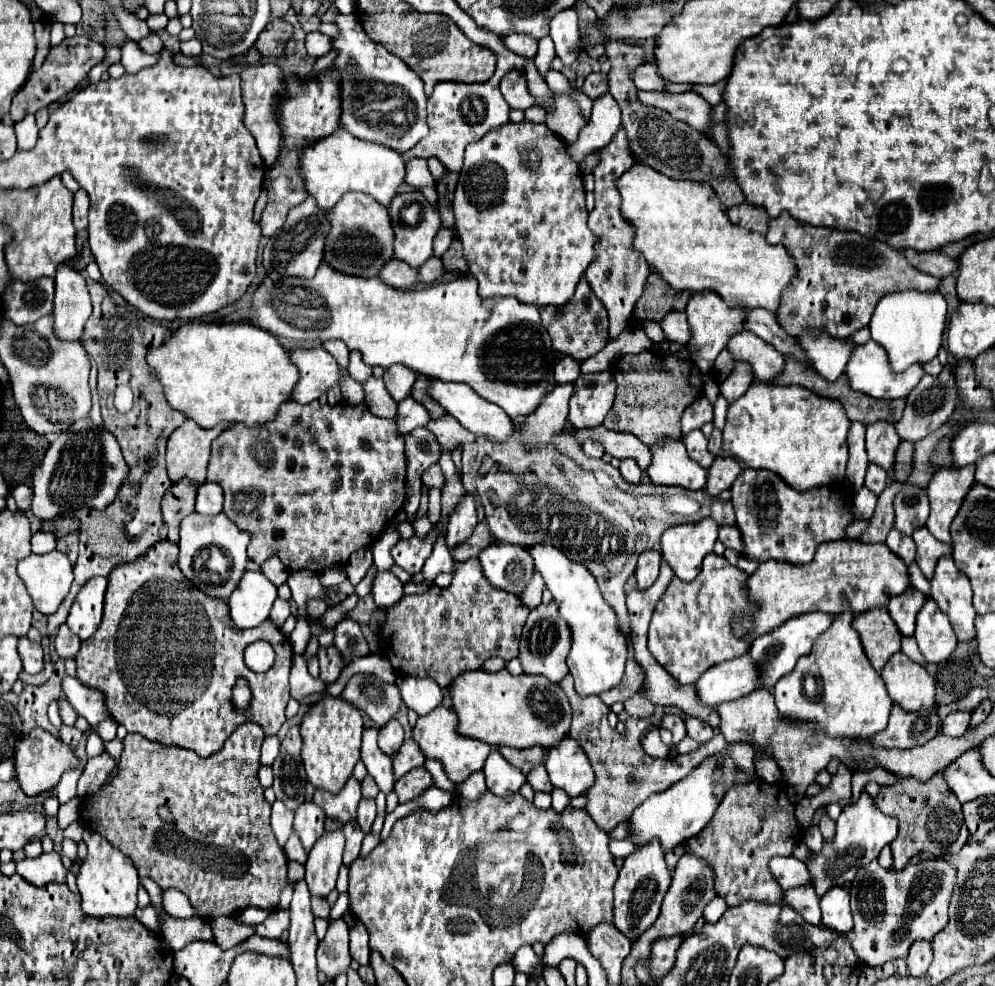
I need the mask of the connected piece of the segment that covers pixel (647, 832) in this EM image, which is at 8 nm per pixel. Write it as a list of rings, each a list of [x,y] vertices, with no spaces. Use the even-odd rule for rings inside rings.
[[[715,756],[707,758],[707,762],[695,768],[683,782],[675,782],[665,792],[649,796],[643,804],[639,804],[633,814],[627,818],[629,836],[635,846],[647,846],[657,838],[661,842],[663,852],[673,850],[677,844],[687,838],[699,834],[717,810],[717,798],[713,796],[713,774],[715,774]]]

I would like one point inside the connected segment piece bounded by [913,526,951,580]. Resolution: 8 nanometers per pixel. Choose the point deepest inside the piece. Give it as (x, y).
(929, 549)

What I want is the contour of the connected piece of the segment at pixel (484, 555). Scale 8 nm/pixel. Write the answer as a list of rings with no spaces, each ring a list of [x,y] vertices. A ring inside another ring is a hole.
[[[493,542],[491,546],[483,548],[479,552],[479,562],[483,568],[483,576],[501,590],[511,590],[513,594],[519,594],[519,590],[531,580],[533,574],[533,562],[531,556],[527,554],[527,550],[523,546],[511,546],[505,542]]]

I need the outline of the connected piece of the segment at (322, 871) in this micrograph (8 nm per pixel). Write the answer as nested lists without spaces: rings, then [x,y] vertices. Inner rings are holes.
[[[341,830],[325,832],[315,842],[305,864],[305,882],[313,896],[327,896],[335,888],[337,872],[341,868],[341,856],[345,848],[345,836]]]

